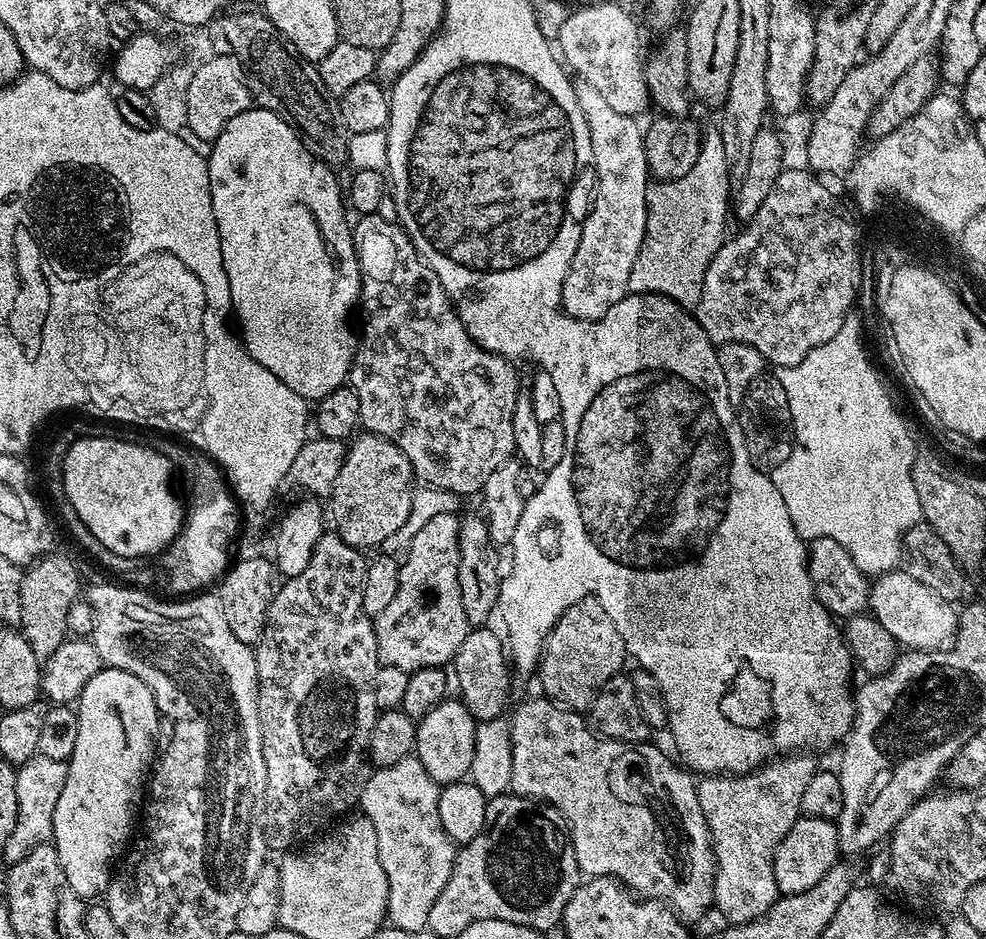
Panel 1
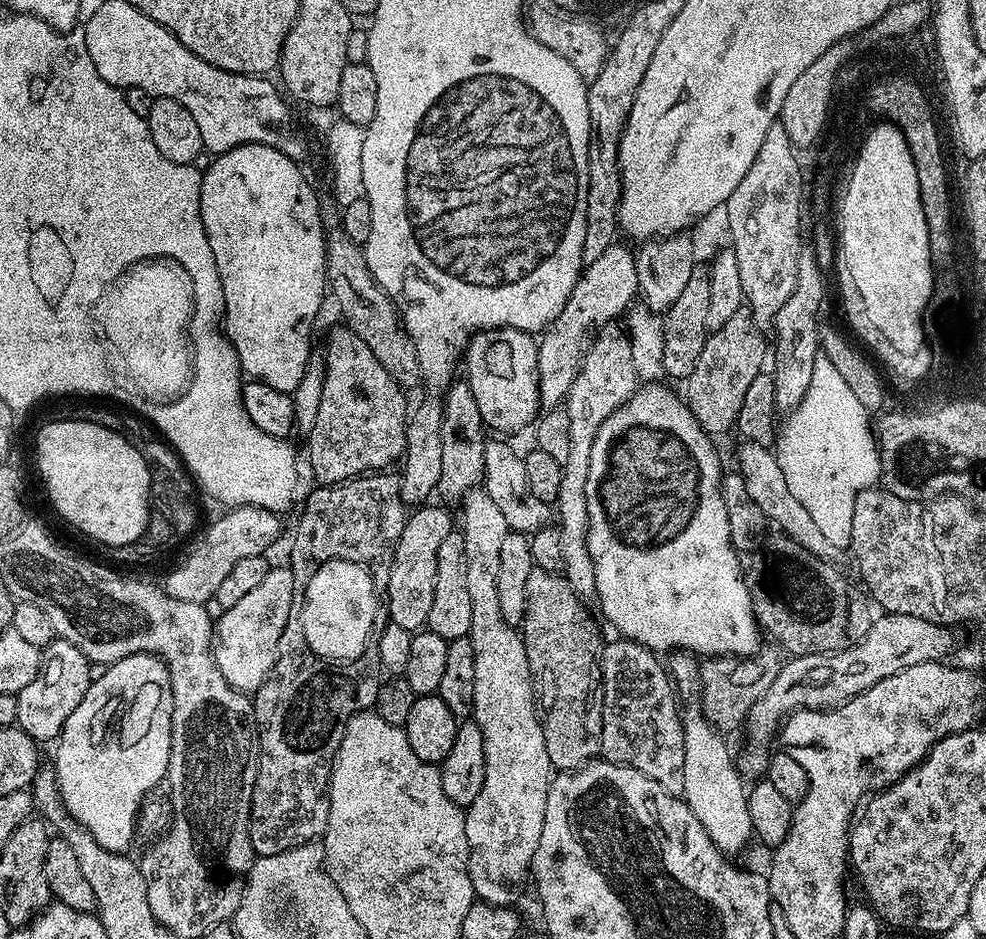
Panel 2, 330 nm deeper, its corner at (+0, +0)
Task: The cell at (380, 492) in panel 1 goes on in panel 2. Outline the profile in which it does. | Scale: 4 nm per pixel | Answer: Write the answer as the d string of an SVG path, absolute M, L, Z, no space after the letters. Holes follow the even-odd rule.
M339 326L333 330L328 336L328 353L324 356L324 381L318 384L318 390L322 394L322 403L318 405L318 418L314 418L314 426L308 433L306 433L306 440L308 440L308 460L306 460L307 467L312 468L313 474L321 485L331 486L334 484L342 484L346 480L354 480L358 476L363 476L364 473L374 473L381 470L388 470L393 467L392 463L399 461L404 455L404 429L406 427L406 417L409 415L410 406L404 401L406 392L400 388L398 382L394 380L382 368L382 363L374 358L373 351L366 346L366 342L362 338L358 338L354 331L345 326Z

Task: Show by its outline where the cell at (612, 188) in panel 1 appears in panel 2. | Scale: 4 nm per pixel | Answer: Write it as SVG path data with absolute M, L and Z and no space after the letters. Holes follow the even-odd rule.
M619 323L605 324L585 352L577 376L569 388L566 397L566 407L570 414L570 458L562 466L562 486L558 488L558 498L554 505L558 513L558 527L562 534L562 558L564 559L563 577L568 580L581 598L595 597L596 593L596 561L590 558L588 549L588 515L586 514L586 474L590 474L590 448L594 446L594 434L598 434L598 426L614 414L626 403L638 387L638 377L634 370L634 357L630 354L630 342L627 331Z

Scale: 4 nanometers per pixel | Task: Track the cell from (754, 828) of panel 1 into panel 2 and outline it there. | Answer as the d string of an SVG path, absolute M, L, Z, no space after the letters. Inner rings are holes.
M880 614L875 617L862 642L850 646L841 652L819 652L818 654L806 654L805 656L794 656L785 659L780 666L778 678L774 678L774 683L770 685L770 690L754 702L746 721L748 728L748 749L744 753L739 753L738 767L745 777L760 778L765 775L768 767L770 747L768 743L777 739L782 721L791 716L794 712L799 712L802 708L836 708L839 704L845 704L850 698L870 690L882 678L890 678L910 666L918 666L922 662L931 660L943 661L952 652L952 632L951 627L943 624L935 624L926 618L914 618L910 614Z

